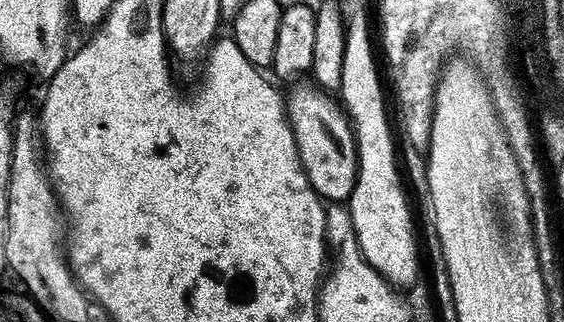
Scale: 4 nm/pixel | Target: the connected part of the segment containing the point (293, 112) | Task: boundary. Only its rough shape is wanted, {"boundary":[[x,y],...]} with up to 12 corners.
{"boundary":[[315,83],[287,95],[301,164],[323,201],[347,203],[358,145]]}

